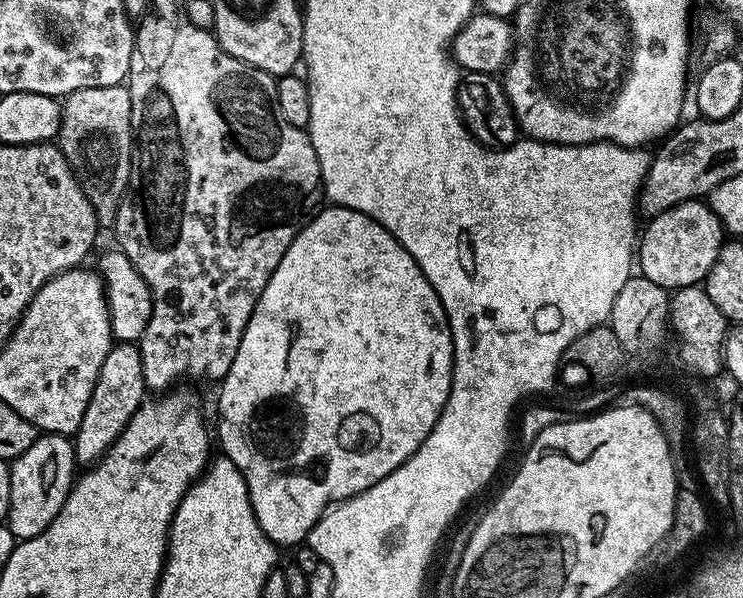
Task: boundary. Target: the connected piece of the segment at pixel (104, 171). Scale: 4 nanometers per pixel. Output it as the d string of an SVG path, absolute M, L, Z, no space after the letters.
M124 84L118 86L94 86L86 90L74 90L63 97L60 109L58 147L68 157L72 171L78 174L80 187L84 189L90 206L96 211L96 223L101 229L111 229L116 223L120 200L128 191L128 179L132 173L132 107L130 94Z

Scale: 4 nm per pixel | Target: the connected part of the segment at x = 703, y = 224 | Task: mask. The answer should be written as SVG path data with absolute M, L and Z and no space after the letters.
M703 199L687 200L676 204L670 210L661 212L660 215L651 217L647 221L648 229L643 229L638 240L638 272L650 282L662 286L665 290L677 288L695 288L707 280L708 271L714 266L720 248L726 243L724 225L714 214L714 210Z

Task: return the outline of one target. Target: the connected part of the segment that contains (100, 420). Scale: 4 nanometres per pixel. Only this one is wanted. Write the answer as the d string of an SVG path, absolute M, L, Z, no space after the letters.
M131 341L115 343L102 362L94 391L90 394L89 405L82 416L82 423L72 438L73 452L79 465L90 466L108 451L143 404L147 392L139 345Z

